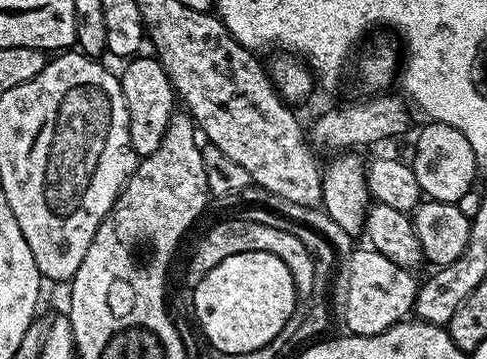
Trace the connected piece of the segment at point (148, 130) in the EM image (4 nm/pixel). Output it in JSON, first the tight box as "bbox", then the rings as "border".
{"bbox":[121,54,177,158],"border":[[[140,54],[124,64],[127,65],[121,71],[121,83],[129,114],[129,142],[136,157],[142,158],[153,154],[153,150],[161,146],[161,138],[165,138],[165,130],[177,111],[177,93],[172,88],[171,79],[165,74],[163,65],[154,55]]]}

